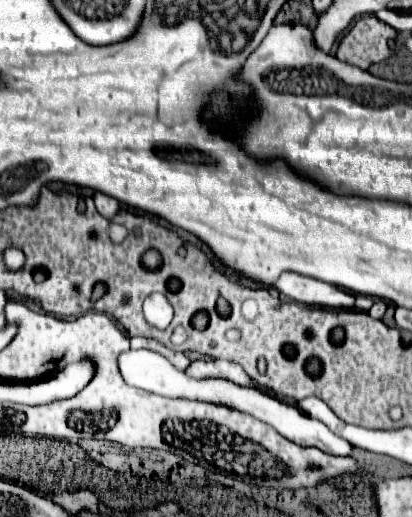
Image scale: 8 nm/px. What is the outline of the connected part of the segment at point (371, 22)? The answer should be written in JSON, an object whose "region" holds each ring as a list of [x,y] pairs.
{"region":[[[362,16],[356,20],[354,28],[340,40],[338,44],[338,60],[358,66],[360,70],[368,70],[372,64],[378,64],[382,60],[388,60],[394,56],[394,50],[388,46],[388,40],[396,40],[396,30],[388,24],[380,22],[376,16]]]}

